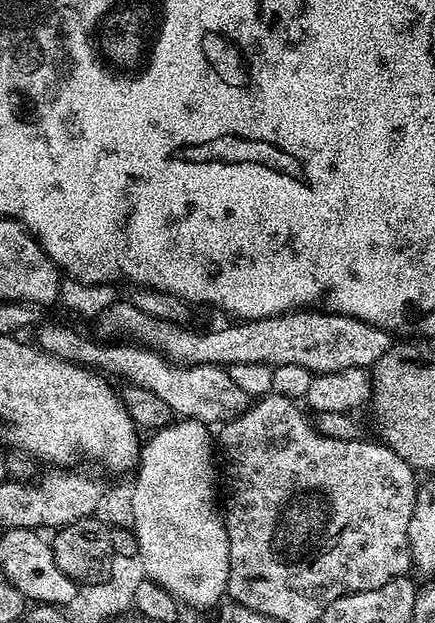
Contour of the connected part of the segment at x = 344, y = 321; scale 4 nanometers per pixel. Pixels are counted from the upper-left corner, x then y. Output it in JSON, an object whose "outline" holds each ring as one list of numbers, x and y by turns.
{"outline":[[118,300,99,315,99,322,102,332,114,334,117,337,114,339,128,340,156,350,170,363,186,366,207,364,228,368,235,364,267,364,271,367,299,365,315,375,337,372,352,366,371,368,379,356,389,350,390,331,346,314,313,309,317,308,291,310,287,314,276,314,270,318,237,320,232,323,234,326,225,326,222,330,192,334,192,329,147,316,147,312,139,312,132,301]]}

